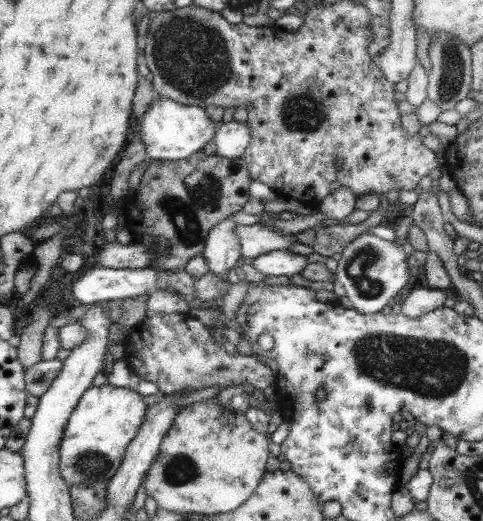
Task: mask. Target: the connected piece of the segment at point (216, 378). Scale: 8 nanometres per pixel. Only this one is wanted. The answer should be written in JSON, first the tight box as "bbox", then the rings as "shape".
{"bbox":[122,313,276,394],"shape":[[[153,313],[143,318],[129,329],[129,334],[123,342],[124,354],[122,359],[130,370],[141,380],[153,382],[161,394],[179,391],[192,392],[207,386],[218,385],[220,388],[243,386],[263,390],[276,382],[276,376],[266,365],[258,361],[254,355],[229,354],[212,342],[210,331],[199,320],[182,313]]]}

